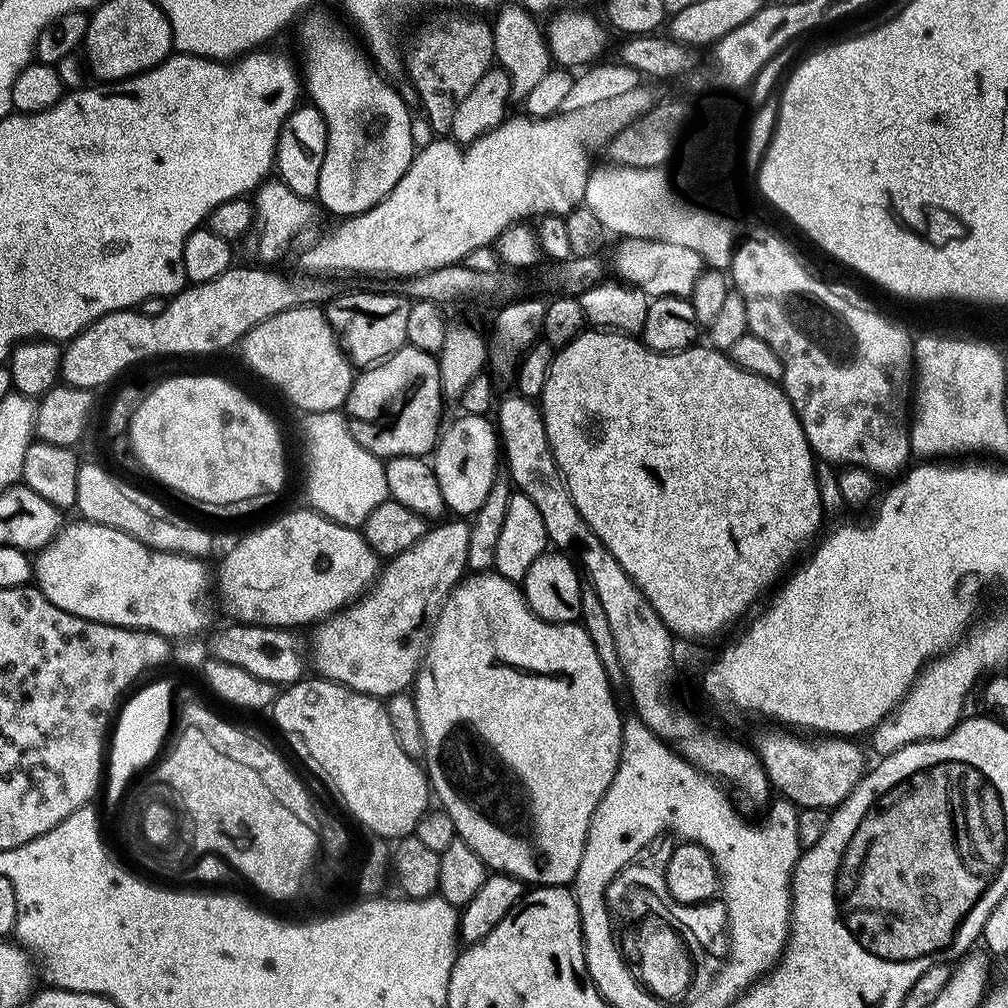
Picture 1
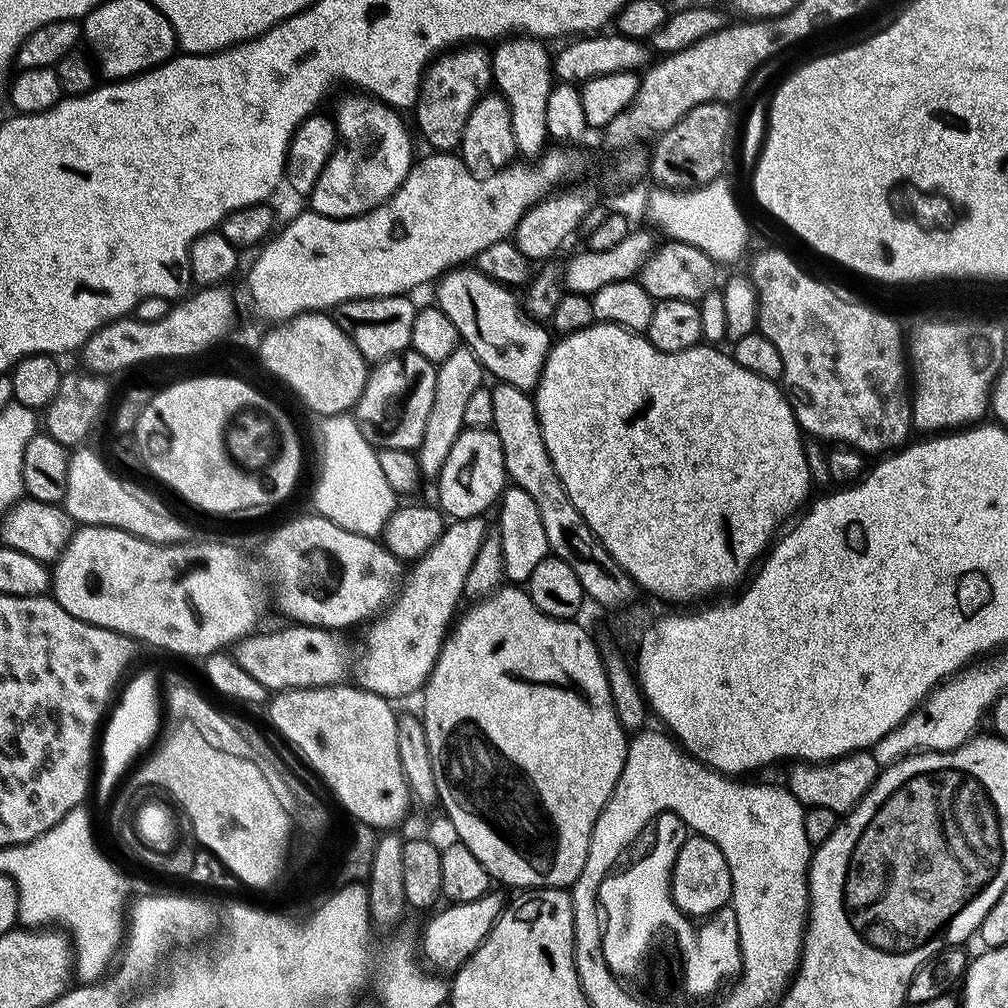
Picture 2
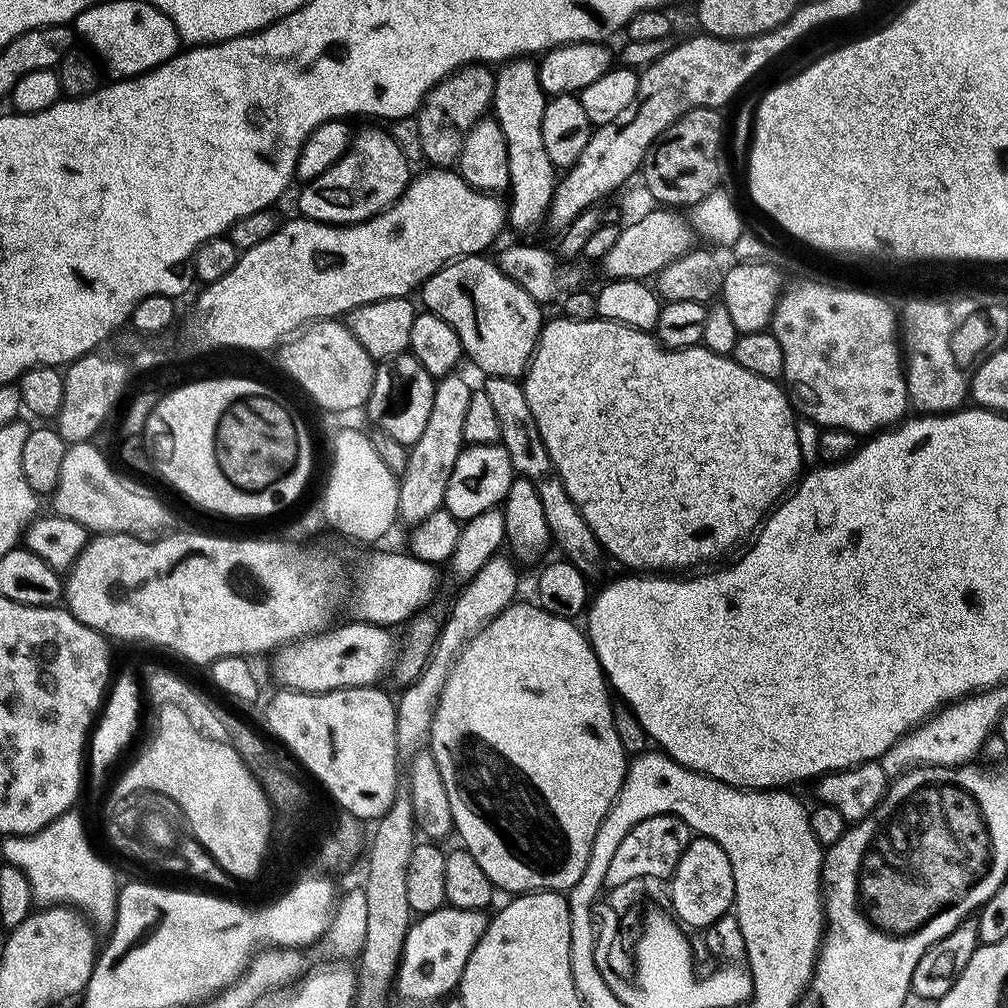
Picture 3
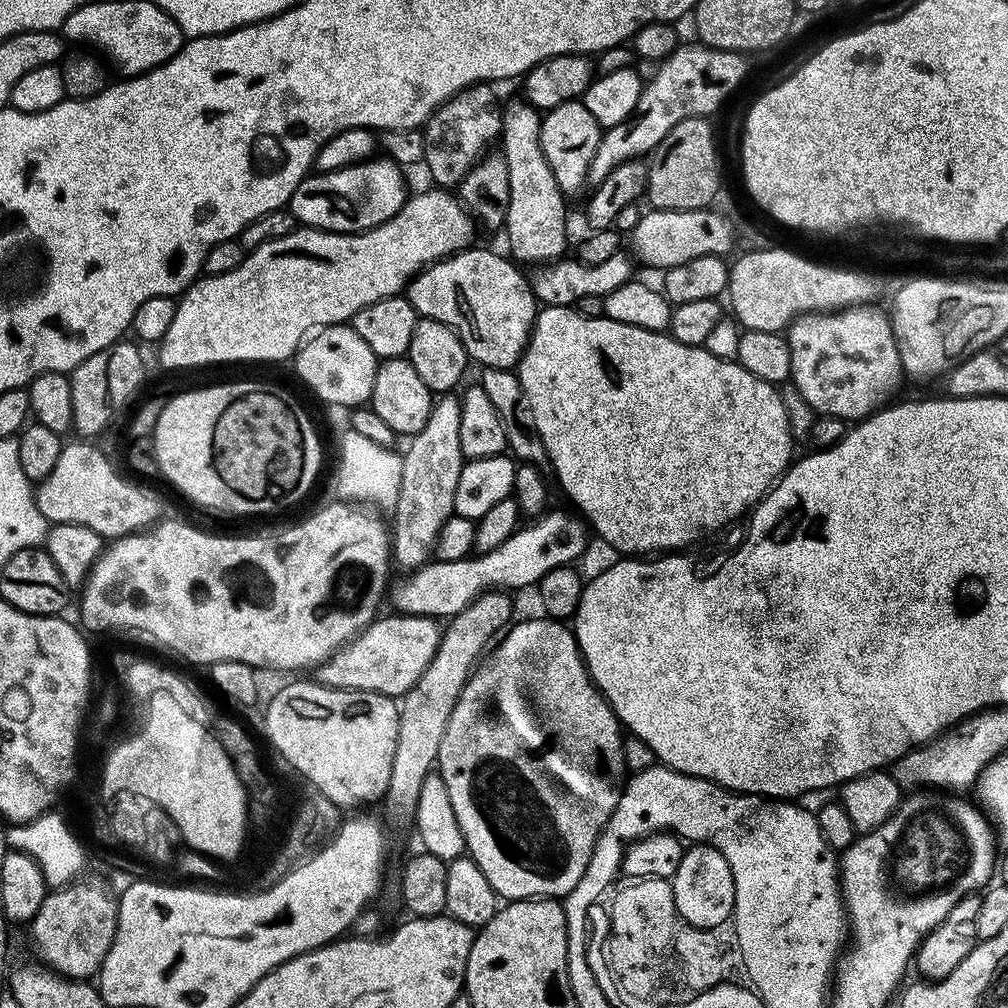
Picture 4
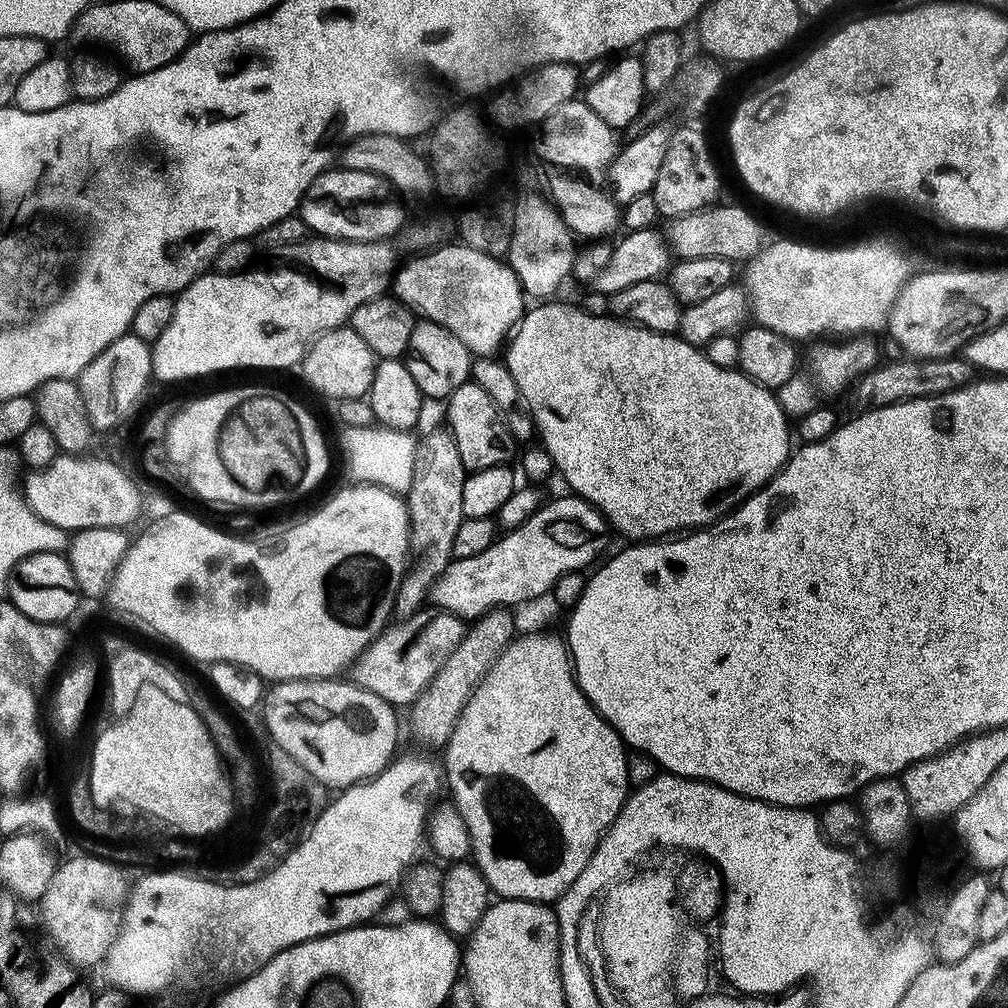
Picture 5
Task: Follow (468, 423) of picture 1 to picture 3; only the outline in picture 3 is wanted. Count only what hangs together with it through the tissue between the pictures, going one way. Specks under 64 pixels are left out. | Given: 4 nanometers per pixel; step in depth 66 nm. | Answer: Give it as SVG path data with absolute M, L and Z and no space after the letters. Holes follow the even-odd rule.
M469 444L458 454L454 470L450 470L443 507L461 522L474 518L486 510L503 505L513 479L510 454L506 454L503 444Z

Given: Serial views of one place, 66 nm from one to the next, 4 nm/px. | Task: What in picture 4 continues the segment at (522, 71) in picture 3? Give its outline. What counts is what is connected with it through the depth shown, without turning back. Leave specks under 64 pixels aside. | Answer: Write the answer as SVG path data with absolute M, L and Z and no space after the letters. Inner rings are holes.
M520 100L503 109L498 137L506 162L506 174L510 174L510 202L502 232L508 235L508 248L512 251L508 252L513 261L521 265L543 266L565 255L564 247L568 244L568 232L564 229L566 194L558 186L554 170L550 170L550 162L546 162L546 154L542 154L541 113L533 105Z

